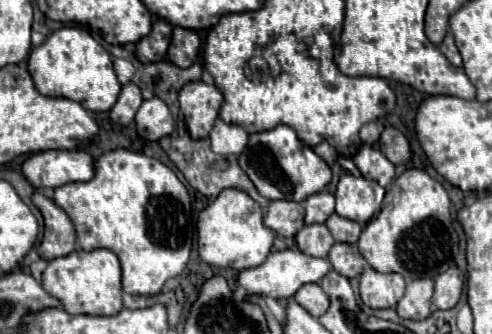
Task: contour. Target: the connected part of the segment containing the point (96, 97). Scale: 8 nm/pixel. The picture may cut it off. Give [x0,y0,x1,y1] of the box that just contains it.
[28,27,120,111]

